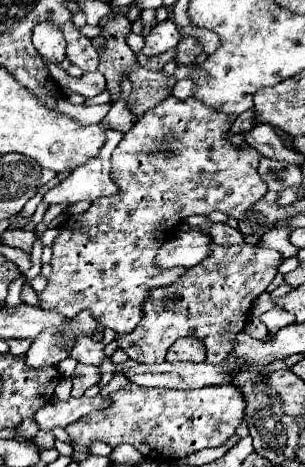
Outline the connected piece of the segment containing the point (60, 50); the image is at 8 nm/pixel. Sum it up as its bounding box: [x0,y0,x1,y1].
[33,23,65,63]

